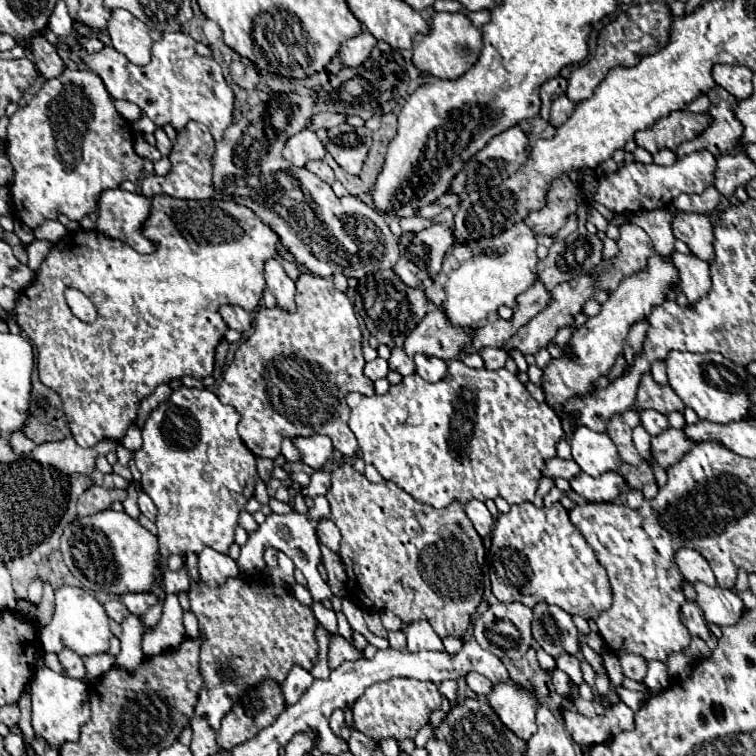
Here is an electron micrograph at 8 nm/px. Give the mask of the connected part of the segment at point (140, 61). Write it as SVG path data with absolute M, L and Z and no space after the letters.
M113 10L107 26L107 34L111 36L113 48L127 56L133 64L145 66L151 60L151 36L149 28L143 26L131 12Z

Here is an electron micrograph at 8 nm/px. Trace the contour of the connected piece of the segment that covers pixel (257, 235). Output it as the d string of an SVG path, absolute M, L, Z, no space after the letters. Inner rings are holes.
M157 194L153 196L153 208L151 208L151 216L145 222L145 236L153 238L159 248L153 254L139 254L135 252L131 246L127 246L125 242L113 240L103 236L97 230L79 230L74 236L67 234L67 238L63 238L53 246L53 250L49 252L49 256L43 260L35 282L21 292L17 304L15 304L15 318L21 326L23 332L27 332L27 336L31 338L31 342L37 346L37 368L39 368L39 378L45 386L49 386L51 390L55 390L61 400L63 400L63 412L67 416L71 434L75 438L75 442L79 446L93 446L99 440L111 438L121 442L127 428L137 420L137 410L143 398L147 398L159 384L169 384L175 378L183 378L183 376L193 376L197 380L203 380L205 376L209 376L213 372L213 356L215 356L215 346L217 342L223 338L227 324L223 322L221 314L219 314L219 306L221 304L233 304L233 306L241 306L243 310L251 312L263 298L263 290L265 290L265 276L263 276L263 266L267 260L277 258L279 256L279 248L281 240L279 236L267 226L263 224L263 220L249 210L247 206L235 204L235 202L227 202L227 200L215 200L215 198L207 198L207 200L179 200L179 198L171 198L167 194ZM73 286L81 292L85 292L89 296L89 300L95 304L97 308L97 320L93 324L85 324L81 322L77 316L71 314L67 300L63 296L65 288Z

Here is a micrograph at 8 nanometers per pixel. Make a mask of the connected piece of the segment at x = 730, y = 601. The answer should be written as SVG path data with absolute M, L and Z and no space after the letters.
M703 582L695 584L697 602L707 618L707 622L717 626L731 626L743 614L743 602L737 594L725 588L713 588Z

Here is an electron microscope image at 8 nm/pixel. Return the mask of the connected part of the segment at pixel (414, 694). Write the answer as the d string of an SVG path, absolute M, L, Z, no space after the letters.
M389 678L365 690L365 694L359 698L359 706L355 706L353 720L357 730L375 740L415 738L419 728L423 728L429 722L429 714L439 706L441 696L433 682L419 682L415 678Z

